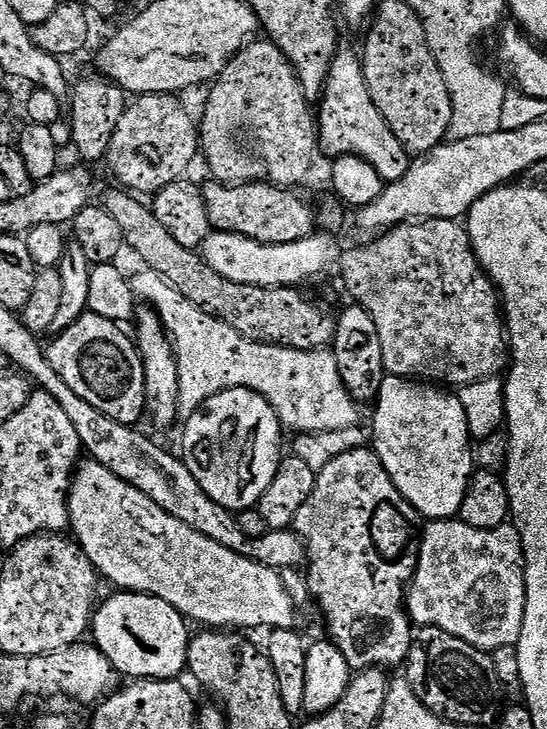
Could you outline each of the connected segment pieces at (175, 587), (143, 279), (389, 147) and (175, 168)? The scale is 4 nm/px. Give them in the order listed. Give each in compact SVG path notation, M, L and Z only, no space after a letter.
M85 459L71 477L68 518L71 531L76 531L75 539L88 555L92 567L103 579L105 576L110 583L117 584L117 589L162 598L162 602L170 602L170 606L174 606L174 610L178 610L189 621L197 620L200 626L212 630L271 630L295 625L296 608L280 581L281 573L277 569L268 568L250 557L227 549L204 537L198 530L184 525L178 518L160 509L146 494L140 493L135 486L126 483L94 459Z
M140 270L140 273L130 280L132 291L141 301L147 302L152 311L160 316L164 330L168 334L176 349L176 366L178 368L178 390L180 398L178 401L181 409L195 410L204 403L208 397L226 388L249 388L251 392L262 394L266 402L278 414L281 425L285 429L293 428L296 434L340 434L343 428L352 428L359 418L360 412L357 401L353 400L344 388L342 378L338 374L336 360L331 351L317 350L314 352L303 352L293 348L282 348L279 344L258 344L254 340L247 340L238 330L226 326L218 318L198 310L178 290L170 287L165 280L156 272Z
M337 55L328 69L324 90L318 101L320 107L320 128L318 124L318 144L329 152L329 157L360 156L386 182L402 178L410 163L410 153L394 138L386 126L382 114L374 106L364 81L364 70L359 59Z
M152 93L139 98L125 107L120 121L106 141L106 155L108 154L108 168L112 171L112 176L117 180L121 189L132 194L144 194L149 192L155 194L168 184L181 179L184 172L192 164L192 159L198 156L200 147L200 134L197 121L192 120L192 116L179 104L177 97L169 93Z

